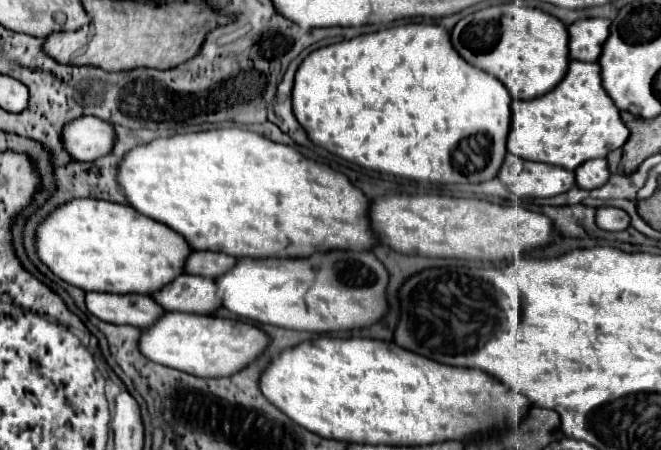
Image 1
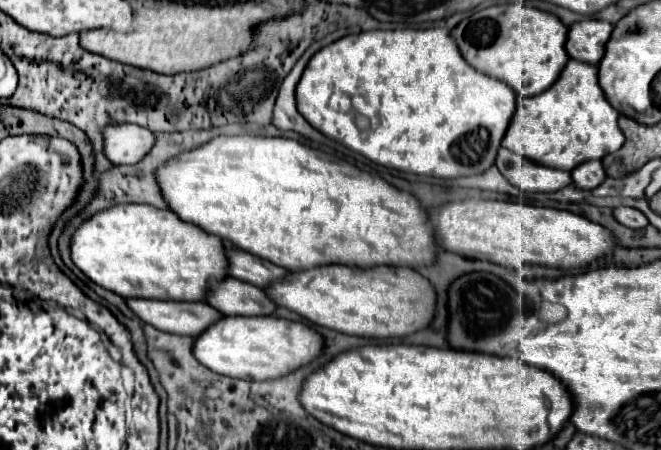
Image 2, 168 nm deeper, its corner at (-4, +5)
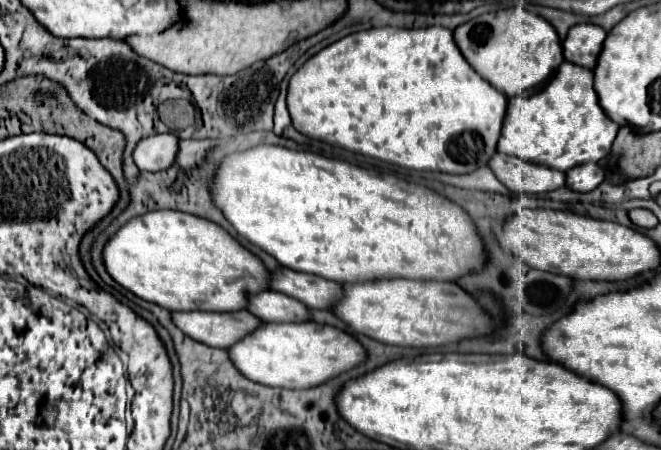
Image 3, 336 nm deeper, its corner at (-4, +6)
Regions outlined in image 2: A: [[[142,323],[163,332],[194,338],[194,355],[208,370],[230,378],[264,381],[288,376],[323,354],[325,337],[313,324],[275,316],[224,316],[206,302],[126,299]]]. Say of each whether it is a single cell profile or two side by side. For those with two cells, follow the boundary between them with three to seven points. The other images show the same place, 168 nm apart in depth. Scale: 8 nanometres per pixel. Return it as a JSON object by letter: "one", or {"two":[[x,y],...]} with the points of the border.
{"A":{"two":[[224,316],[209,325],[194,338]]}}

